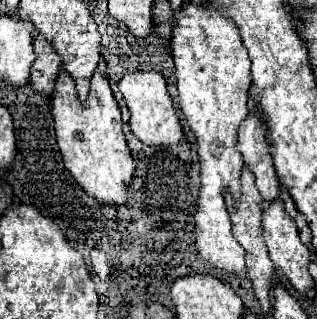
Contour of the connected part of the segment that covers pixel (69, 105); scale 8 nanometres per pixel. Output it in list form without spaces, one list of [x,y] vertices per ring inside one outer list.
[[[60,69],[56,89],[52,93],[52,113],[54,113],[58,147],[72,177],[82,185],[82,189],[88,195],[92,195],[102,203],[118,203],[118,205],[124,203],[128,191],[126,183],[130,183],[136,163],[124,139],[120,107],[110,91],[106,75],[100,73],[98,69],[94,71],[90,95],[84,103],[80,103],[74,79],[64,69]]]

